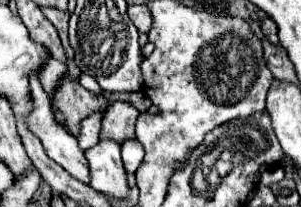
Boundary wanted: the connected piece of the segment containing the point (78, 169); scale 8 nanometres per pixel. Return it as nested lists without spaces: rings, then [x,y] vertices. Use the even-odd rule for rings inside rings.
[[[30,75],[30,101],[32,101],[32,111],[30,111],[30,115],[26,115],[26,127],[30,127],[30,131],[42,141],[44,151],[50,159],[54,159],[58,165],[62,165],[74,179],[88,185],[90,177],[88,177],[88,163],[86,163],[84,151],[80,151],[76,137],[64,125],[60,125],[56,121],[52,101],[50,101],[48,93],[42,89],[42,85],[38,81],[38,75]]]

